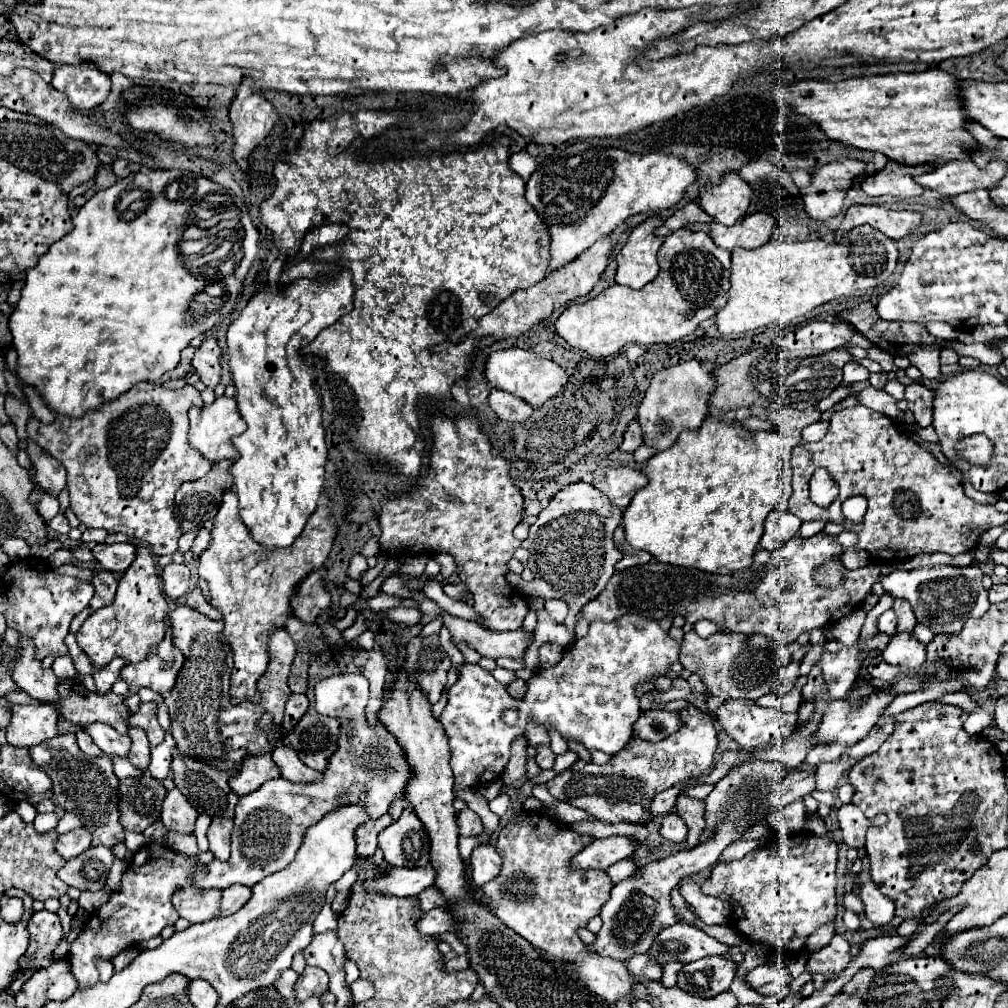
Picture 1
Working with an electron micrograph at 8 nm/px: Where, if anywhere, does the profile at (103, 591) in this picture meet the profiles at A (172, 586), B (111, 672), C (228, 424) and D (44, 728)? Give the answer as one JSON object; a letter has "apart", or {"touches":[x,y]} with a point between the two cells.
{"A":"apart","B":"apart","C":"apart","D":"apart"}

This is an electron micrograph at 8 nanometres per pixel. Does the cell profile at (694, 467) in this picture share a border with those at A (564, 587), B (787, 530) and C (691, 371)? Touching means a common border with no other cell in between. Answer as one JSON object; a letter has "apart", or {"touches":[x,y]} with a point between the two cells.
{"A":{"touches":[622,516]},"B":{"touches":[763,527]},"C":{"touches":[680,432]}}

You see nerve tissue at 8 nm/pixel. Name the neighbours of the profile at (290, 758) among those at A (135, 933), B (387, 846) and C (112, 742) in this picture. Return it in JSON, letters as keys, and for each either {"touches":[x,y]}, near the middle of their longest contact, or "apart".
{"A":{"touches":[302,782]},"B":"apart","C":"apart"}

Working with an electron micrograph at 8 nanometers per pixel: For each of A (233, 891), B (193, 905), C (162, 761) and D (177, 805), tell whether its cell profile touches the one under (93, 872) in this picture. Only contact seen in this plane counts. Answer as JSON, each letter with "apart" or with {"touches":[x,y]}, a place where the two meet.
{"A":"apart","B":"apart","C":"apart","D":"apart"}

